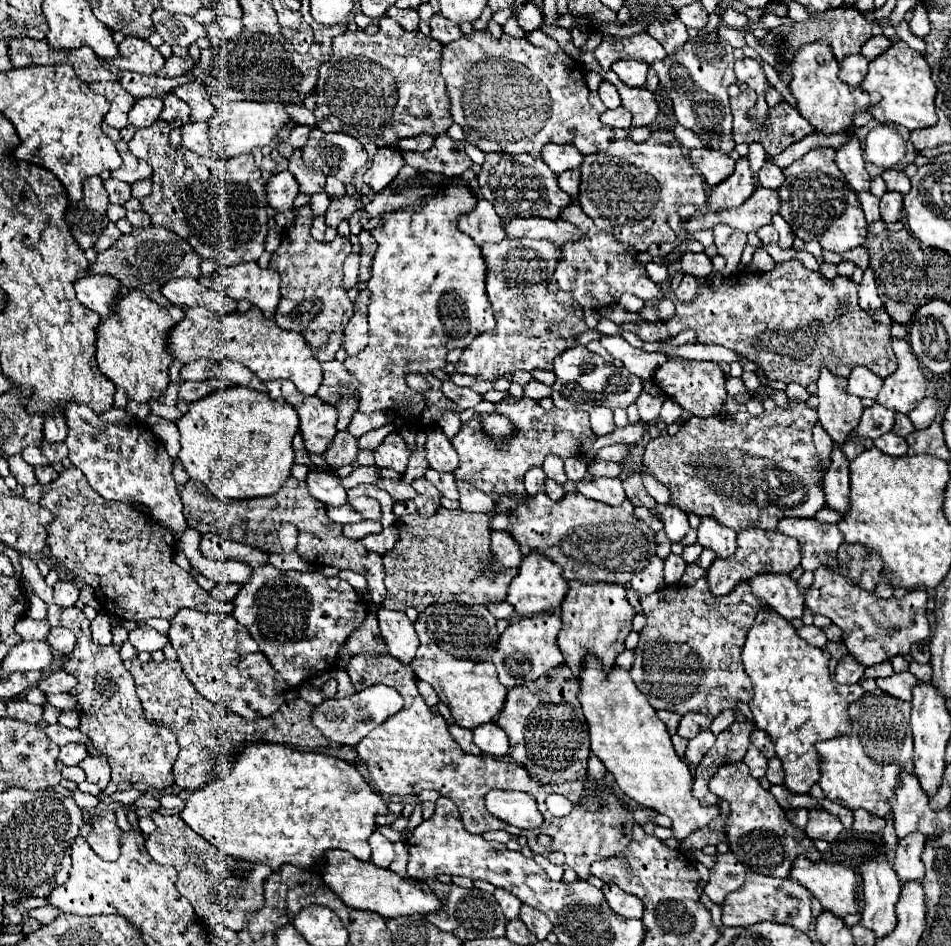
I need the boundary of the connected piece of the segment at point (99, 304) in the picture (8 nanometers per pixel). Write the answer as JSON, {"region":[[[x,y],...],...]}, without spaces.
{"region":[[[86,270],[86,274],[76,280],[74,288],[76,288],[78,300],[86,308],[90,308],[90,310],[98,312],[102,318],[106,318],[110,314],[110,304],[114,302],[114,298],[120,292],[120,282],[114,276],[92,274],[90,270]]]}

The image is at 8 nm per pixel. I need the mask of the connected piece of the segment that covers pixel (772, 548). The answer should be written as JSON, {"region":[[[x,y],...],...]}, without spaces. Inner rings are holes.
{"region":[[[748,528],[742,530],[738,534],[738,548],[734,552],[734,556],[730,558],[716,558],[712,562],[712,566],[708,568],[706,580],[708,580],[708,588],[714,596],[722,596],[728,594],[736,582],[742,580],[750,580],[754,574],[762,574],[762,572],[778,572],[778,574],[790,574],[802,558],[802,548],[798,542],[794,542],[794,538],[776,532],[776,530],[760,530],[760,528]]]}

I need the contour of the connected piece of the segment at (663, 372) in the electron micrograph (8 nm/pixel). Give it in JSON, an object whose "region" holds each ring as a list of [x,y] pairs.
{"region":[[[668,358],[652,378],[662,392],[678,402],[684,410],[690,410],[694,416],[710,416],[718,414],[722,410],[722,404],[726,402],[726,388],[724,388],[724,372],[716,362],[700,362],[700,360],[684,360],[684,358]]]}

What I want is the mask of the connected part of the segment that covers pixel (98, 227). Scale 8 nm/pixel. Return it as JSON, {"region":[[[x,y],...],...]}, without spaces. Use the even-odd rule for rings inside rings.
{"region":[[[100,176],[86,178],[84,198],[80,202],[70,204],[66,210],[66,224],[82,250],[94,248],[98,236],[106,230],[108,204],[110,200],[104,190],[102,178]]]}

